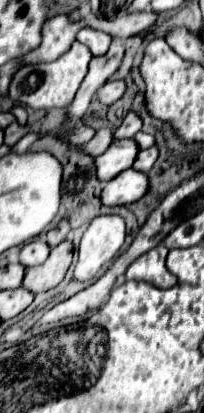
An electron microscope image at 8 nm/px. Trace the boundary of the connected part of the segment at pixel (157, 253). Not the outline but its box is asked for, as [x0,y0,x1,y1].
[125,244,177,288]

